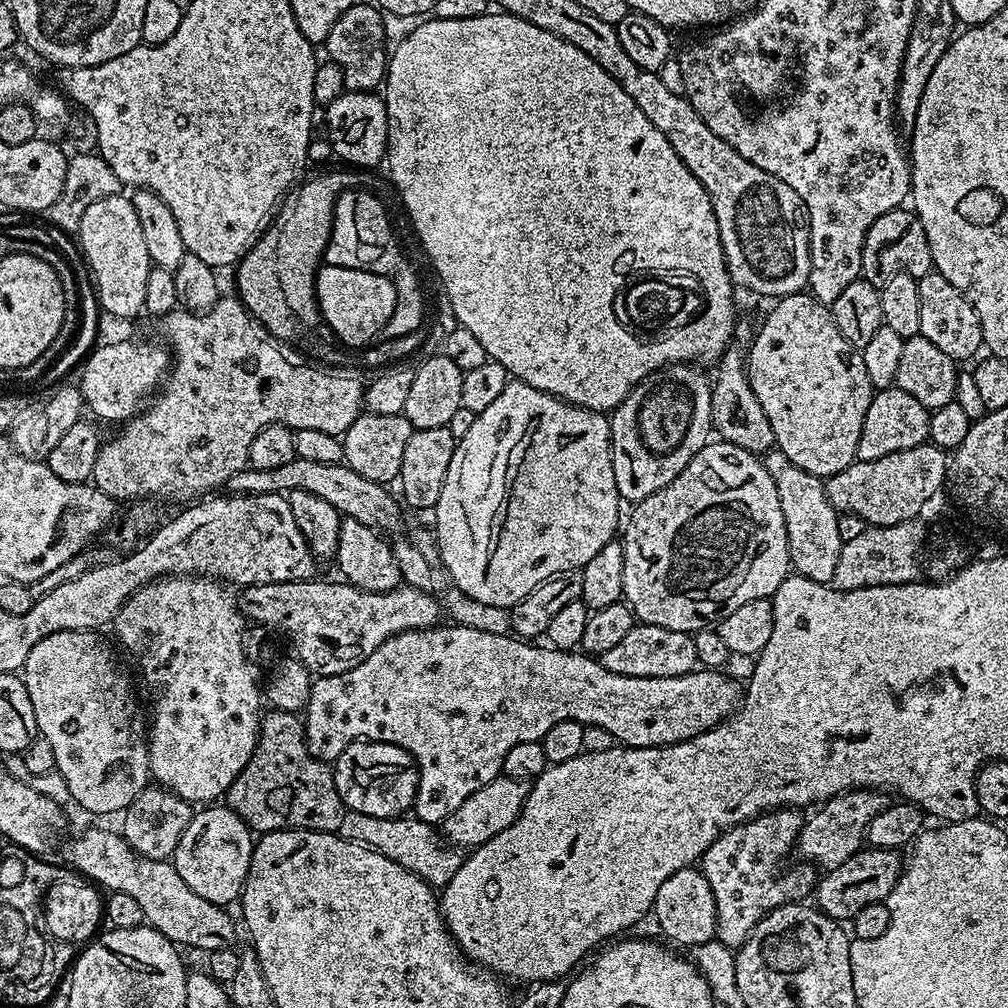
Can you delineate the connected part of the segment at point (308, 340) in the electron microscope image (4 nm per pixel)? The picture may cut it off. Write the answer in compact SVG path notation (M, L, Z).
M356 170L344 171L348 172L324 172L321 176L306 181L305 184L297 183L283 197L270 223L261 231L252 247L240 257L234 268L237 288L235 291L238 293L240 303L247 308L253 320L261 328L266 329L281 345L293 344L294 347L301 348L306 355L313 356L308 358L316 362L324 362L320 360L326 359L331 354L332 348L328 345L328 340L333 339L332 327L325 322L320 312L320 304L316 300L316 273L322 267L324 251L330 242L332 215L338 198L343 192L355 189L359 185L356 183L361 176L361 173Z

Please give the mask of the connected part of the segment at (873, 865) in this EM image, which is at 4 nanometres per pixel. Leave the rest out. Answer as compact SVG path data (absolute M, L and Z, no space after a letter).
M869 847L856 855L846 858L842 866L827 869L819 877L814 893L815 907L825 912L831 920L837 922L851 921L853 916L862 910L862 906L870 906L874 898L887 897L888 891L898 882L902 871L902 860L899 855L890 855L889 849Z

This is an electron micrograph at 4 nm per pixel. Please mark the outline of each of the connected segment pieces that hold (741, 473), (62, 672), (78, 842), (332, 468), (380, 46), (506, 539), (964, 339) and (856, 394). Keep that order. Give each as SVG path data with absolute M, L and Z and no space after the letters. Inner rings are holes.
M709 442L698 454L662 490L650 494L650 498L635 501L632 513L627 513L626 523L622 528L622 543L624 545L624 561L622 562L622 600L632 608L637 621L650 626L666 626L666 630L678 630L695 634L703 628L713 627L717 622L725 620L738 606L746 606L746 602L766 600L773 596L782 586L782 582L790 574L788 559L788 539L786 538L786 518L782 518L782 502L778 502L778 486L774 486L774 478L766 470L763 459L755 452L742 449L741 446L723 442Z
M95 631L50 634L30 650L22 669L22 679L26 694L30 694L30 706L34 706L37 733L50 742L56 771L66 780L75 806L77 804L96 816L123 813L150 784L148 737L146 720L140 717L132 684L116 665L107 642Z
M88 828L80 832L68 844L68 860L73 864L79 875L89 879L93 884L108 892L121 892L130 894L134 902L138 902L144 915L147 927L158 930L177 946L188 948L201 948L204 954L214 950L233 947L236 940L236 924L227 916L225 909L214 902L206 902L206 898L194 894L186 882L182 882L182 874L167 859L151 860L148 857L140 856L127 844L119 831L111 832L108 828Z
M296 458L276 467L275 470L258 470L249 466L231 476L227 480L226 488L229 493L238 496L271 492L287 494L294 490L306 490L310 494L318 494L318 498L323 498L325 502L330 502L330 506L340 511L341 517L358 518L358 522L381 533L389 534L388 532L396 532L399 528L401 531L402 528L401 501L395 495L392 497L385 485L370 482L370 478L362 478L362 474L354 474L354 470L350 470L343 462L306 462L306 458Z
M353 2L350 10L334 22L334 30L330 30L326 41L328 56L340 67L343 87L349 92L376 92L383 85L384 74L388 70L390 48L384 45L385 17L381 9L372 4Z
M512 380L506 386L506 390L502 390L502 394L498 394L492 405L486 406L486 410L476 413L474 423L470 426L470 431L466 434L466 438L457 440L456 449L454 450L454 458L450 458L450 470L446 470L446 482L442 482L442 494L436 503L436 549L440 551L440 563L443 571L448 571L448 576L453 585L461 588L466 594L470 594L470 598L474 598L478 602L487 602L489 606L502 606L511 609L518 602L522 602L522 598L526 598L526 594L530 594L530 590L534 590L542 582L551 580L553 576L560 576L566 570L581 569L586 566L586 562L590 562L590 558L594 558L594 554L598 554L598 550L602 550L602 546L606 546L617 535L618 529L622 524L622 512L620 516L620 507L622 501L618 494L618 486L614 482L614 466L612 465L612 425L609 417L602 412L591 412L588 408L579 408L577 404L567 404L565 400L560 400L556 396L546 394L542 390L534 390L534 386L524 384L521 380Z
M938 271L927 272L918 279L919 318L922 321L920 335L930 338L942 354L950 359L963 362L968 360L976 351L984 348L982 326L978 314L970 301L961 294L958 286L946 282Z
M807 291L782 296L764 316L760 329L755 329L748 345L747 373L749 384L761 403L774 432L775 447L794 466L802 466L810 474L827 478L846 470L856 459L858 438L862 438L862 422L866 422L866 410L874 389L866 375L866 362L862 362L860 349L846 338L832 317L829 305L818 302Z

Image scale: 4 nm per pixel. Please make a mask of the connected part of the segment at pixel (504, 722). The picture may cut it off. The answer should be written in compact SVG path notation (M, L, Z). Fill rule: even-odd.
M452 624L447 626L448 628L444 627L419 628L418 630L406 630L402 634L394 634L389 640L382 642L382 646L378 646L378 650L374 650L374 654L370 654L370 658L366 658L361 664L354 666L354 670L346 670L346 674L338 674L337 676L321 676L313 679L312 689L308 695L308 707L302 716L304 737L308 743L308 749L310 754L319 760L335 762L342 754L342 750L346 750L346 746L350 746L355 740L373 740L383 744L393 744L409 752L416 759L416 768L420 772L418 774L414 816L415 819L433 826L443 825L446 817L454 814L454 810L458 810L458 806L462 806L462 802L466 802L466 798L470 798L470 794L482 790L482 786L486 786L486 782L490 782L495 776L501 775L504 770L506 753L513 746L518 746L518 742L540 741L546 734L546 730L550 730L550 726L554 726L554 722L573 720L590 728L601 728L606 730L606 734L612 736L617 745L626 748L661 748L667 744L677 744L683 740L689 740L698 734L709 732L711 728L717 728L722 721L728 719L740 707L742 699L741 681L729 676L727 671L724 670L697 667L681 676L667 676L666 678L627 676L626 674L614 674L610 670L606 670L606 666L602 666L599 659L593 658L580 650L563 652L551 646L539 648L539 643L521 640L512 634L506 636L486 634L482 630L470 630L461 624Z

